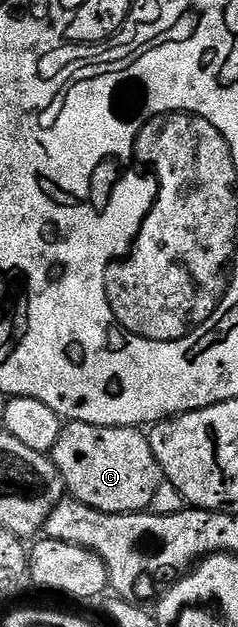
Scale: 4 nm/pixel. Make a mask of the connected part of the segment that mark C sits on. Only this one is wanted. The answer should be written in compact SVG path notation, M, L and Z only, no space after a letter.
M66 422L52 457L66 481L69 497L100 512L140 514L151 509L158 489L164 486L162 469L150 447L149 437L132 426L93 426Z

